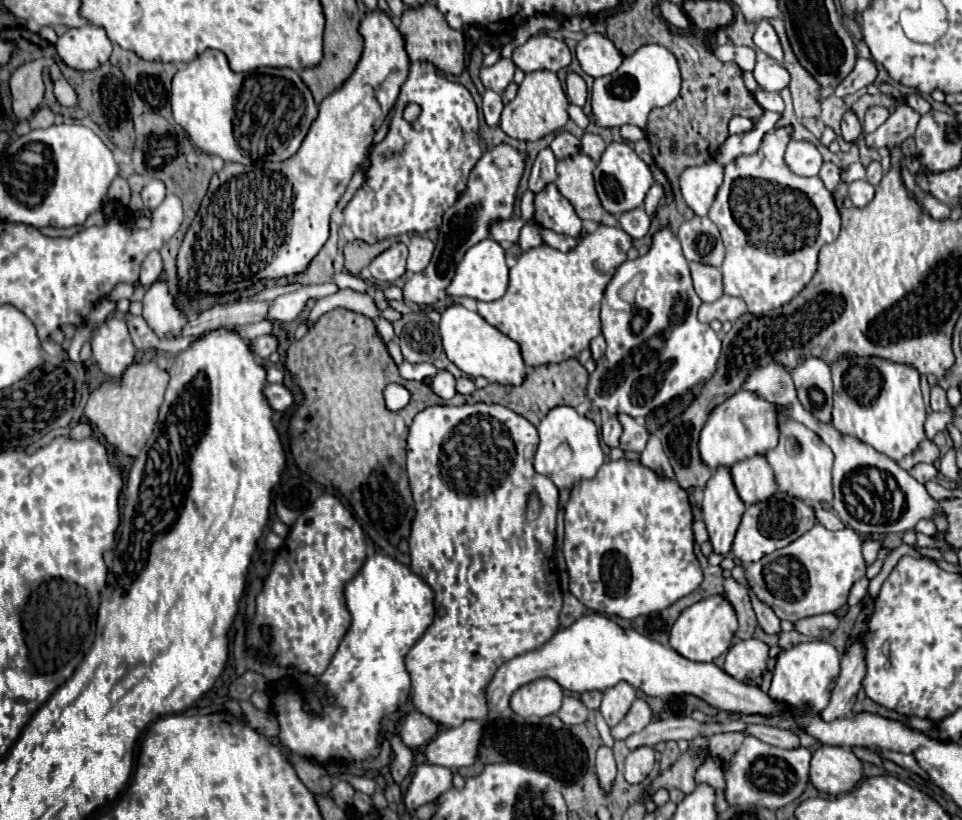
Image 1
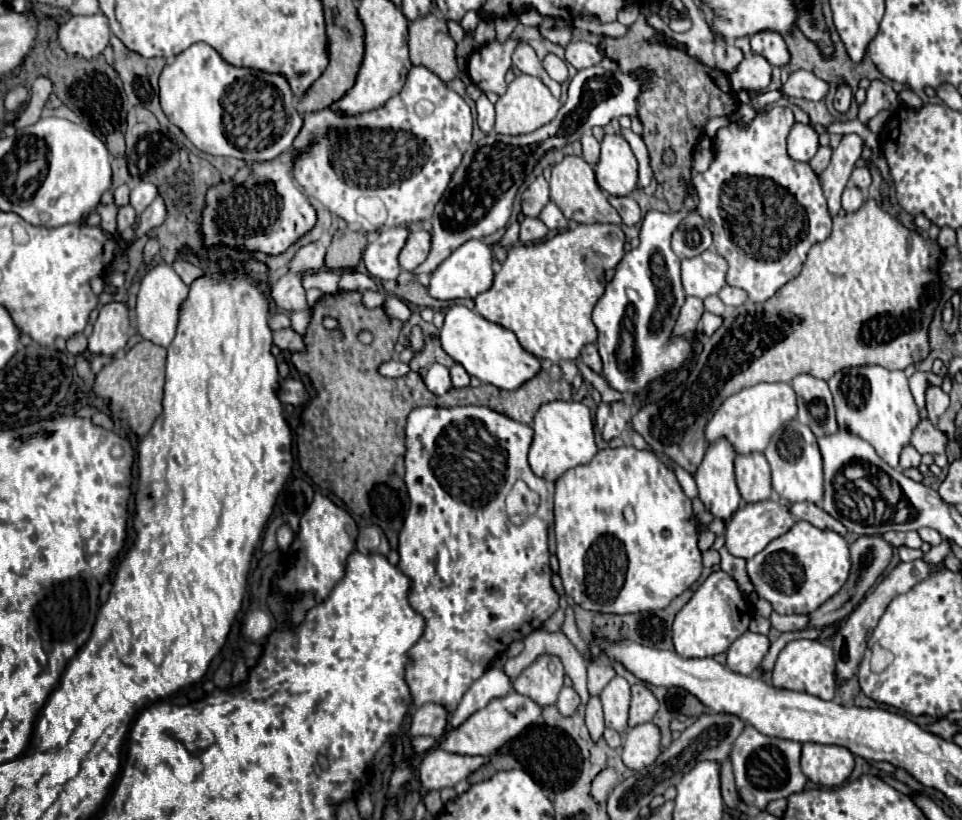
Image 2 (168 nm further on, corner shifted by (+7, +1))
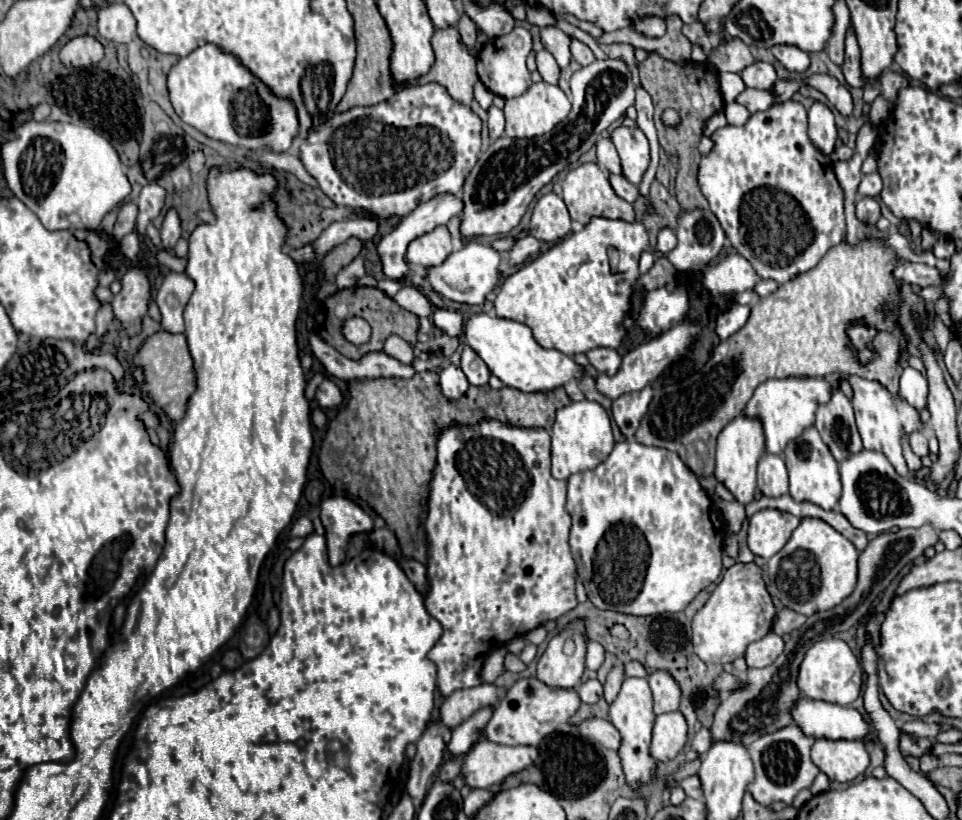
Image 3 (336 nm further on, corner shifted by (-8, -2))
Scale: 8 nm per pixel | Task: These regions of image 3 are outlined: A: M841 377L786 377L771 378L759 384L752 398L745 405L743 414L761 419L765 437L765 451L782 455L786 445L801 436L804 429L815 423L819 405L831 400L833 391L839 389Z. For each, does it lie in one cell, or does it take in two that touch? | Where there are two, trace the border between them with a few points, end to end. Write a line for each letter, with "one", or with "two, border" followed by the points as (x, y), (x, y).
A: one

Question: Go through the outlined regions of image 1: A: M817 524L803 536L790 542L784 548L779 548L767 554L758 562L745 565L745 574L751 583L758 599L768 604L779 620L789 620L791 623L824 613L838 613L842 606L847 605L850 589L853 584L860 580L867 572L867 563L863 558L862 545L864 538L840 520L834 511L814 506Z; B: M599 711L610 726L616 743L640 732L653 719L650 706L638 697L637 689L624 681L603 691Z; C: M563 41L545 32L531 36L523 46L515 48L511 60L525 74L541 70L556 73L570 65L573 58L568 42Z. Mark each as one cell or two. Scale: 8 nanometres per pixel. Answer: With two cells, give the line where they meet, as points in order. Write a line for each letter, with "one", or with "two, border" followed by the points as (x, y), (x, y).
A: two, border (817, 523), (819, 522), (831, 530), (844, 527)
B: two, border (637, 696), (625, 715), (611, 729)
C: one

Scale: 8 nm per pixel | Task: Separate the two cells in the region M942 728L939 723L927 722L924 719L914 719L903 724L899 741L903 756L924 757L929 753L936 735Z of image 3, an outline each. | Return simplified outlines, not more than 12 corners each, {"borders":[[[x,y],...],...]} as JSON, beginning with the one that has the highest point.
{"borders":[[[914,719],[903,724],[901,734],[935,741],[943,726]],[[901,734],[900,751],[908,755],[924,757],[933,741]]]}

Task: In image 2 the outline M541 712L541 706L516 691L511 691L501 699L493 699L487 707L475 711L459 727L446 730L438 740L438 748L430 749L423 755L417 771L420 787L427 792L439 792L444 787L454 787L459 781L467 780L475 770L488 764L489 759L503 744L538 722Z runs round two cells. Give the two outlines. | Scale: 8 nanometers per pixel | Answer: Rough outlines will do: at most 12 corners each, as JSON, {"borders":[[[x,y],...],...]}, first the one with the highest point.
{"borders":[[[516,691],[493,699],[438,748],[491,759],[538,722],[542,707]],[[430,749],[418,766],[427,792],[454,787],[488,757]]]}

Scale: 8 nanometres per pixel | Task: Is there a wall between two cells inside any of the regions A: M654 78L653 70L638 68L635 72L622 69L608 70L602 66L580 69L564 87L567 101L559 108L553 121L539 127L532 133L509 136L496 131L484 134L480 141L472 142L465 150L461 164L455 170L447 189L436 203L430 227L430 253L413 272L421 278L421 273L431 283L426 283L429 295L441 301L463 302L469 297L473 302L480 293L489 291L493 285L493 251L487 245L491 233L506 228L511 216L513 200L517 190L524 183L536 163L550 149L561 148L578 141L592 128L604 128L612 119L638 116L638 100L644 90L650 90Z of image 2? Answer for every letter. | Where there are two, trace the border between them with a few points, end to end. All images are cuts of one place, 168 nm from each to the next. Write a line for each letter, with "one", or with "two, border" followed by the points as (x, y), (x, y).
A: two, border (486, 240), (471, 238), (463, 242), (430, 273), (428, 278)

